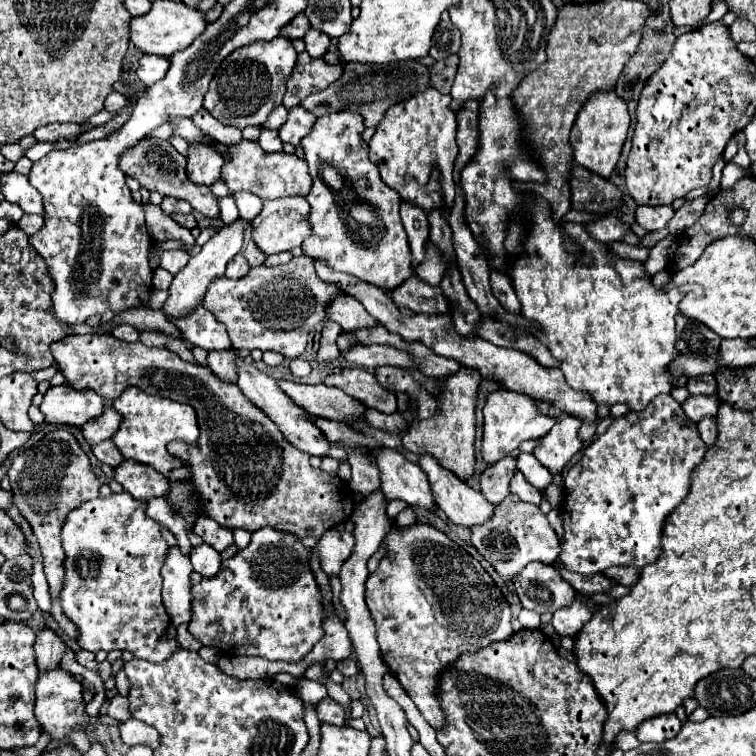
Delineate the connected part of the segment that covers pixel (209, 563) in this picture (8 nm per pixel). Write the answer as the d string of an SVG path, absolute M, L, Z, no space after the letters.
M200 544L200 546L194 546L190 550L190 560L192 560L192 566L194 566L194 572L202 574L204 578L210 578L214 576L218 570L220 570L220 564L222 564L222 558L220 554L208 546L208 544Z

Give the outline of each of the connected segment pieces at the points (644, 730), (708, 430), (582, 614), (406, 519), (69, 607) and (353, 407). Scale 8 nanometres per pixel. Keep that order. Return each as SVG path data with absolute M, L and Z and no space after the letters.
M664 714L640 724L640 728L636 728L636 738L640 742L664 742L676 736L680 728L682 722L676 718L676 714Z
M704 418L698 424L700 436L708 448L715 444L718 436L716 420L714 418Z
M574 600L572 606L560 608L554 612L552 626L560 636L574 638L580 632L580 628L584 628L584 624L588 624L590 618L592 618L590 610L584 608L584 604L580 604L580 600Z
M404 508L404 510L398 514L398 518L396 518L396 526L398 526L398 528L408 528L408 526L412 526L412 524L416 524L414 512L412 512L410 508Z
M128 492L110 494L106 498L98 496L96 500L84 502L80 508L74 508L62 526L62 544L64 544L64 586L60 592L60 606L64 616L74 622L78 628L78 646L90 652L98 650L128 650L136 658L150 662L164 662L172 652L180 650L178 640L170 640L166 630L170 626L168 612L162 604L160 588L162 576L160 568L164 556L168 554L168 542L162 538L160 524L146 516L146 504L132 498Z
M280 380L278 384L298 406L302 406L306 412L320 418L328 418L336 422L358 420L364 418L368 410L364 404L360 404L356 398L348 396L340 388L332 388L324 384L308 386L308 384L296 384L286 380Z

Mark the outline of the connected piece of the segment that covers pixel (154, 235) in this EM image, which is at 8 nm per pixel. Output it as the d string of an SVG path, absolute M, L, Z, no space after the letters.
M142 204L142 208L146 214L146 224L152 239L155 241L180 240L186 246L186 252L194 248L194 236L190 234L190 230L176 224L168 214L162 212L160 206Z

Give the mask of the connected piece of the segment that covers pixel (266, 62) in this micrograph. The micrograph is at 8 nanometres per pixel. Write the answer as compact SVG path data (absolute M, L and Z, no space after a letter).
M284 36L234 50L232 56L228 56L216 70L216 76L210 82L210 90L204 96L204 108L226 126L240 130L248 126L262 126L268 120L272 108L282 104L286 82L296 64L296 56L298 54L292 42Z

